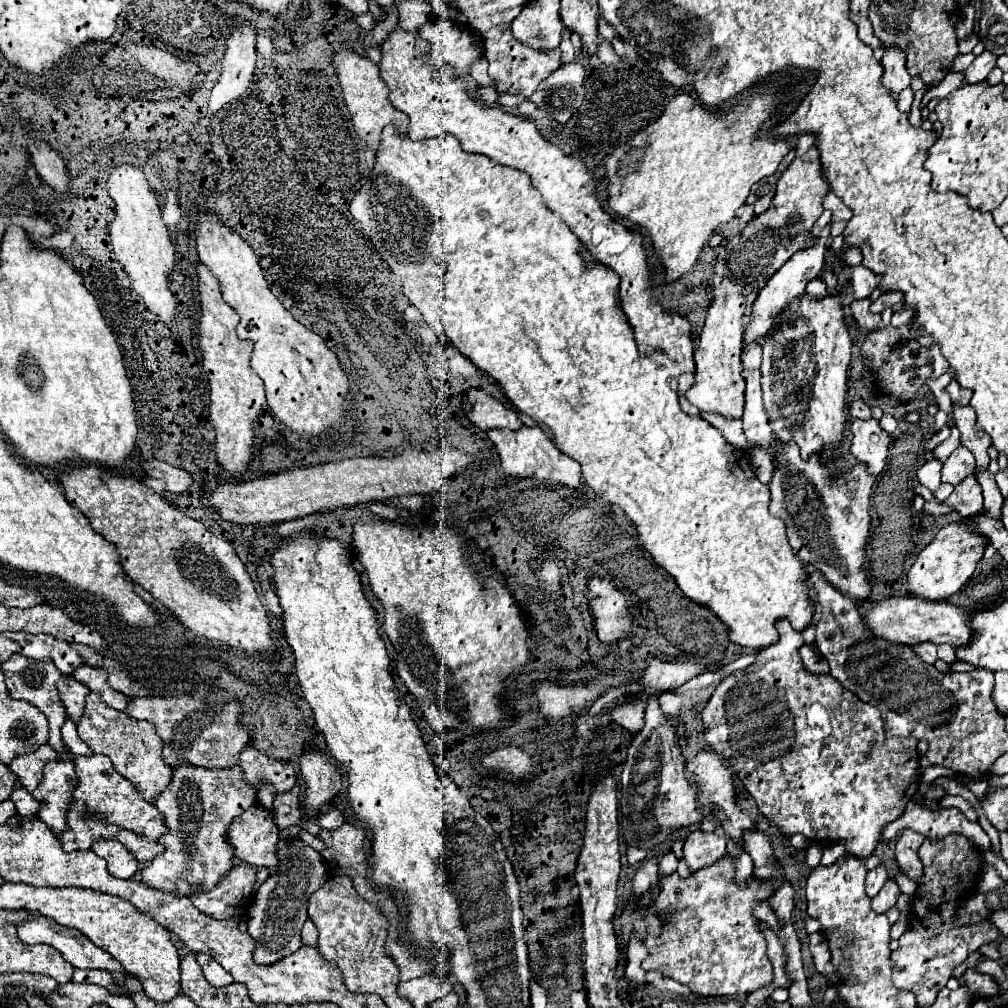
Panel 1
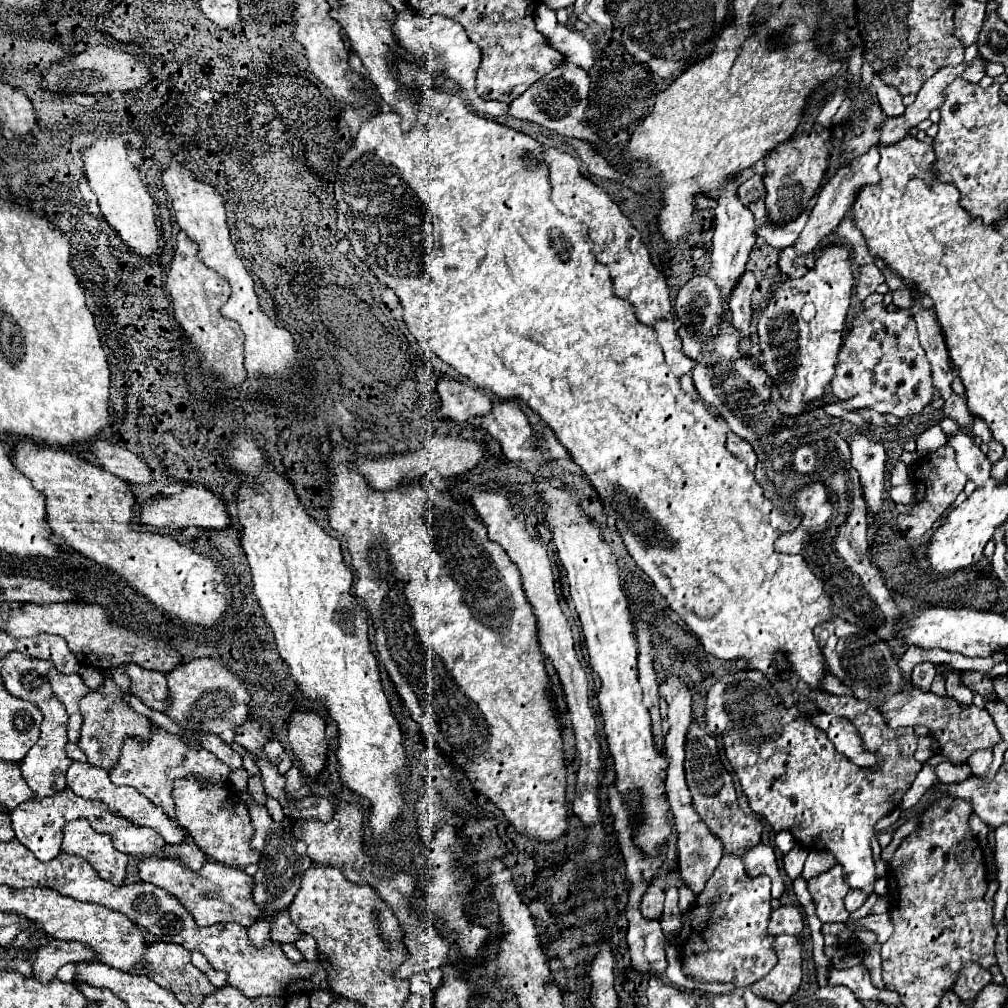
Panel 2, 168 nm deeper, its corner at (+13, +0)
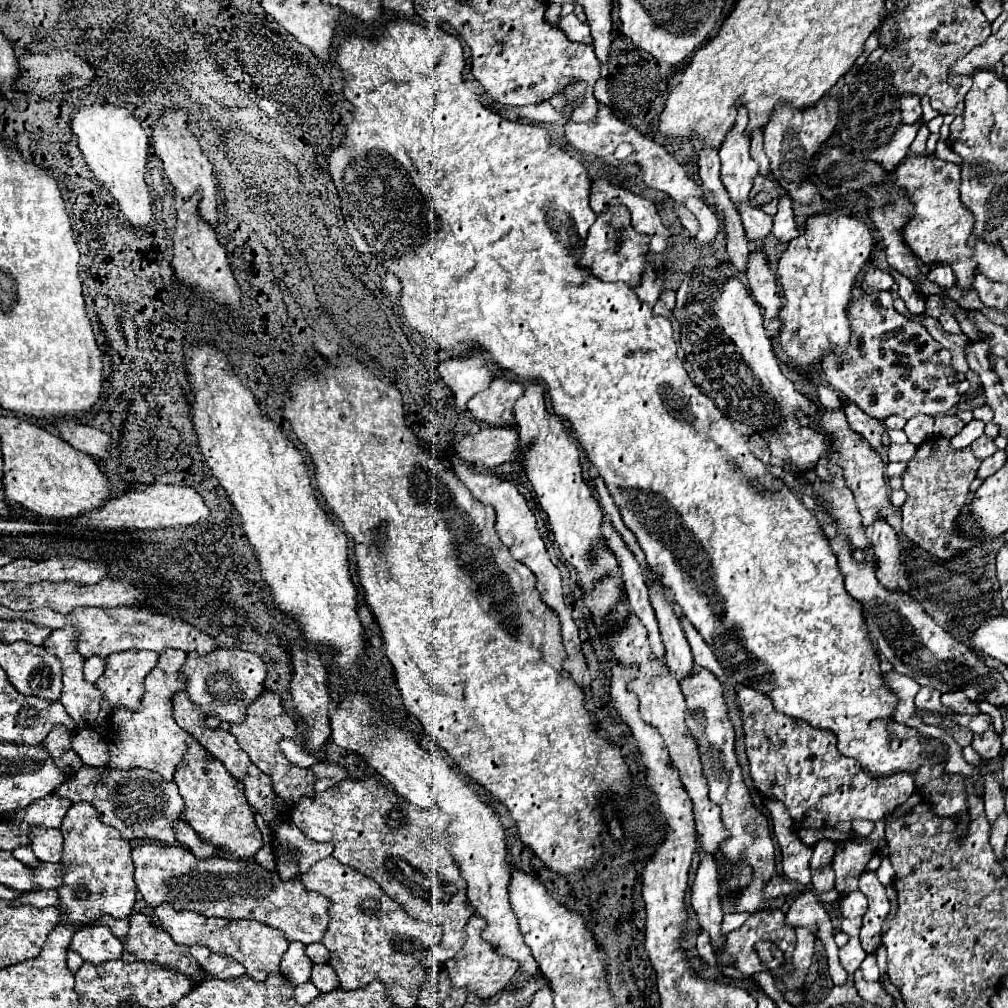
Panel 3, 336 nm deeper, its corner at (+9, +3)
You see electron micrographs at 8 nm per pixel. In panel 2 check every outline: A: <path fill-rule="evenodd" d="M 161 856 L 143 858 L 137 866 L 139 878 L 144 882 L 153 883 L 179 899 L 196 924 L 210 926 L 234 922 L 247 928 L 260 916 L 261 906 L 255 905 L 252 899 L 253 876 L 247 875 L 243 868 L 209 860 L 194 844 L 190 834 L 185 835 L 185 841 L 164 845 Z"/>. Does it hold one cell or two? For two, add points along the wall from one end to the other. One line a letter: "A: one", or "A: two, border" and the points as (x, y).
A: two, border (162, 857), (178, 860), (194, 870), (197, 870), (208, 859)

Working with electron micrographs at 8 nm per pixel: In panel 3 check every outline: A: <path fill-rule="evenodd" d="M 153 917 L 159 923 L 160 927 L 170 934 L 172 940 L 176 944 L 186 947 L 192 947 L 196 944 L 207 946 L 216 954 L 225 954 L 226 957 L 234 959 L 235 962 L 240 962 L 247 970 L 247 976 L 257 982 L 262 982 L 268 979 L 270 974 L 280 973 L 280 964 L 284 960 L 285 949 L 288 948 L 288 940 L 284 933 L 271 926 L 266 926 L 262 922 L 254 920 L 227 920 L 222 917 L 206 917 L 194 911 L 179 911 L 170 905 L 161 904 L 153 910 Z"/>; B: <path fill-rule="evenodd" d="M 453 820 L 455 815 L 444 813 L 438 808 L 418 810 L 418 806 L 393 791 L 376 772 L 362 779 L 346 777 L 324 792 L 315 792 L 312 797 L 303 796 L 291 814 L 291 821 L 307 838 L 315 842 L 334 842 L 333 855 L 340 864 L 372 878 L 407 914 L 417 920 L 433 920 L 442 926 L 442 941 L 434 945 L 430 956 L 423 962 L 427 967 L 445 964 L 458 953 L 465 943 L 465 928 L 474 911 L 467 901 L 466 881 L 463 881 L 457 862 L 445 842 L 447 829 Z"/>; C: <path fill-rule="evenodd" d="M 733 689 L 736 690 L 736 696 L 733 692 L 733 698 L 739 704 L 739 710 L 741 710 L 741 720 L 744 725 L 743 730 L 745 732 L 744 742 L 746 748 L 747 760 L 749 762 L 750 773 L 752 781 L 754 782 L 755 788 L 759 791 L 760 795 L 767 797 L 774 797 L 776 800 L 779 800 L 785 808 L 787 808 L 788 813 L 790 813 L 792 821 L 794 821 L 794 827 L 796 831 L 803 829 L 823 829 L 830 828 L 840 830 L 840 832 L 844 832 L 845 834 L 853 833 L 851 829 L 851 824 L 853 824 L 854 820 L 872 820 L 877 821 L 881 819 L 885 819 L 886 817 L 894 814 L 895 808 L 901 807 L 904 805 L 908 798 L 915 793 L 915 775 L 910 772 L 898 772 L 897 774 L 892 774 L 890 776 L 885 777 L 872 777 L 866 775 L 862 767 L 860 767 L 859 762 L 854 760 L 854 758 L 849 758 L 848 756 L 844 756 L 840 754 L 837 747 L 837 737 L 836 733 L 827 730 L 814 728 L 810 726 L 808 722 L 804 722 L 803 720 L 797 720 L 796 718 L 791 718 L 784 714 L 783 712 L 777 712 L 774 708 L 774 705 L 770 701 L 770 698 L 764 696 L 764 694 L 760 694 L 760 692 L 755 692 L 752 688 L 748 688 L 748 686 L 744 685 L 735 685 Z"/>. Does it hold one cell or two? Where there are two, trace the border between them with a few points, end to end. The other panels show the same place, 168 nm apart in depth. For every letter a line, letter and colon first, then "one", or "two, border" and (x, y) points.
A: one
B: one
C: one

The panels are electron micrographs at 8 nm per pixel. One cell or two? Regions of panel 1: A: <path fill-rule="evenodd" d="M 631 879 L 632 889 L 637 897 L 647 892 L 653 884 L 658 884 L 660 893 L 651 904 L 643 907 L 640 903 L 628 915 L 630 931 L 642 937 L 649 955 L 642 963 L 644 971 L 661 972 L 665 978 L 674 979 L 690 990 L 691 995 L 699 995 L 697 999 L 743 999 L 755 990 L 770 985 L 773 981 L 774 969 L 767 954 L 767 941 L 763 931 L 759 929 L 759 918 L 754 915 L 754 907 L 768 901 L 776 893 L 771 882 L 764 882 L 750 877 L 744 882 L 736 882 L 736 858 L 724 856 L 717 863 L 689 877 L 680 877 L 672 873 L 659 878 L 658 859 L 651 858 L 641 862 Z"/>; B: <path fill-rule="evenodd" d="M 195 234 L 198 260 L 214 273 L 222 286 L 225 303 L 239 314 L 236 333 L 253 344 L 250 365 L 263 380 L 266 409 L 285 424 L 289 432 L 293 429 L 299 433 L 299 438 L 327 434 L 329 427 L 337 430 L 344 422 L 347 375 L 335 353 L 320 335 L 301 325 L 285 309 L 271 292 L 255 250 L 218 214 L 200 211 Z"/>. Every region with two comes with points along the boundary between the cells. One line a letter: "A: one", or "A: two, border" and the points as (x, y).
A: one
B: one

